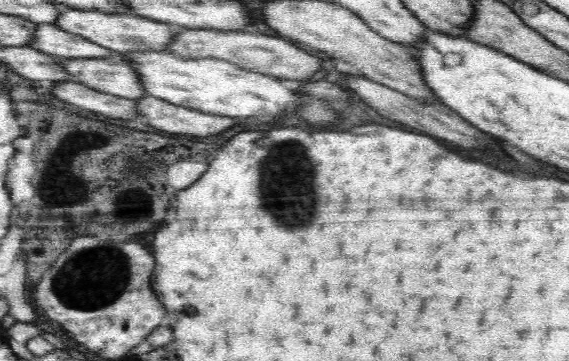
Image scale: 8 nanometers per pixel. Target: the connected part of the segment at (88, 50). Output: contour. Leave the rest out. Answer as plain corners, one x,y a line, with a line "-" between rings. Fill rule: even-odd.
36,24
31,47
48,55
72,58
107,58
114,51
54,24

